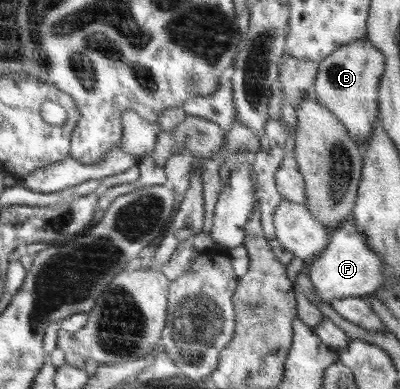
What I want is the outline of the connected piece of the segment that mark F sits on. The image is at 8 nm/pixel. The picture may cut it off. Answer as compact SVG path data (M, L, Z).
M352 220L330 231L330 244L306 270L318 298L331 302L335 298L364 297L376 293L384 285L381 256L370 246Z

